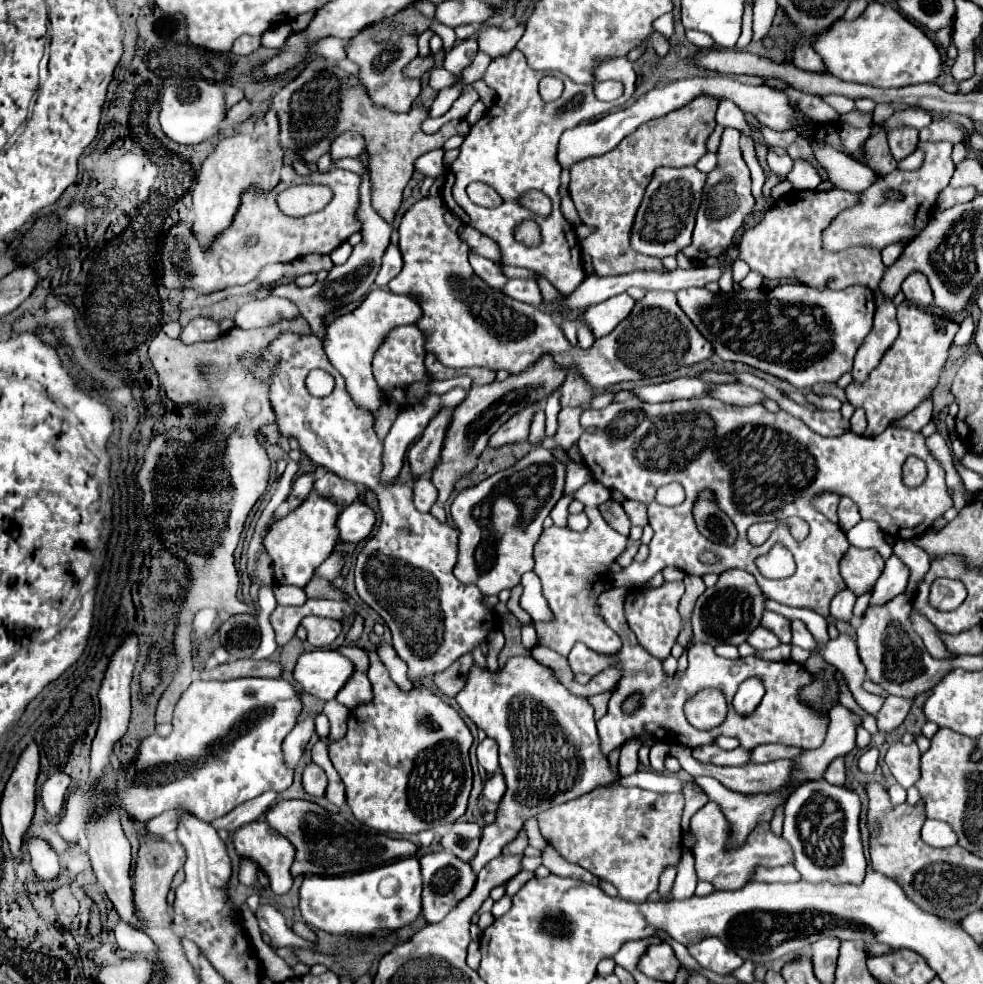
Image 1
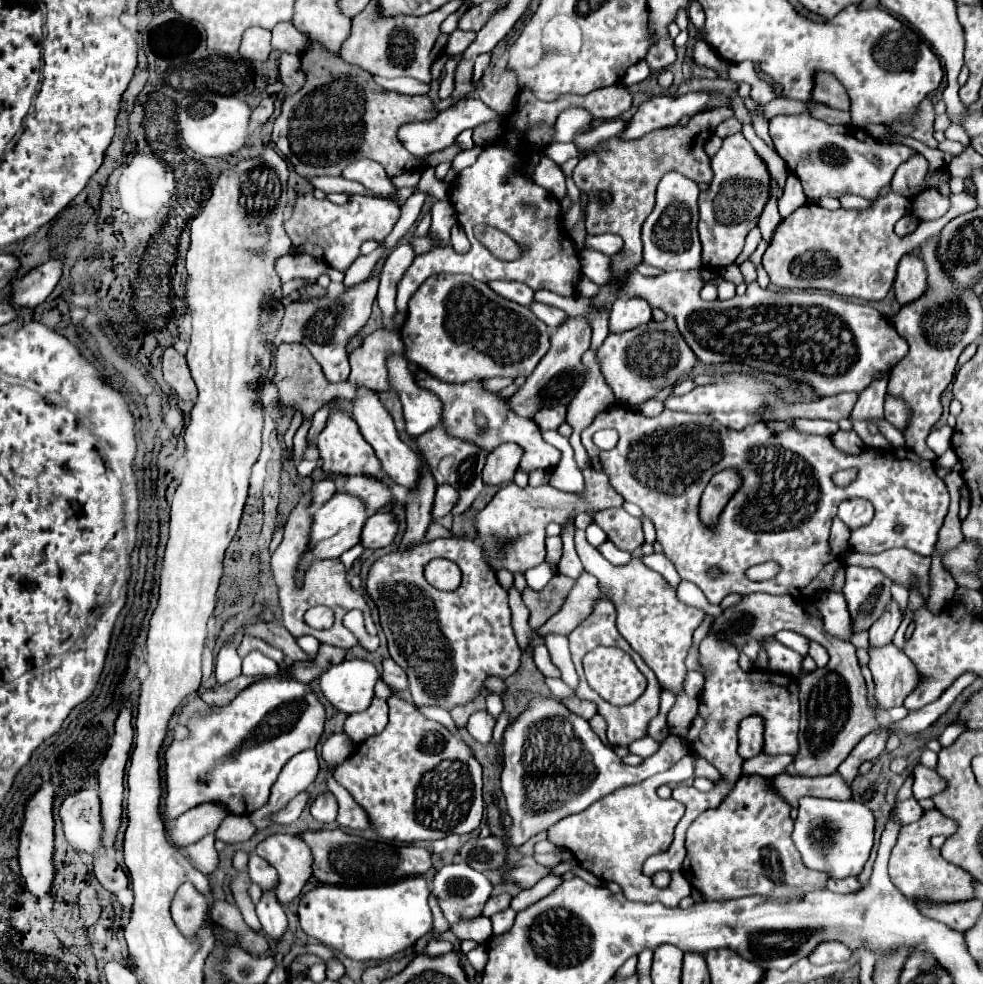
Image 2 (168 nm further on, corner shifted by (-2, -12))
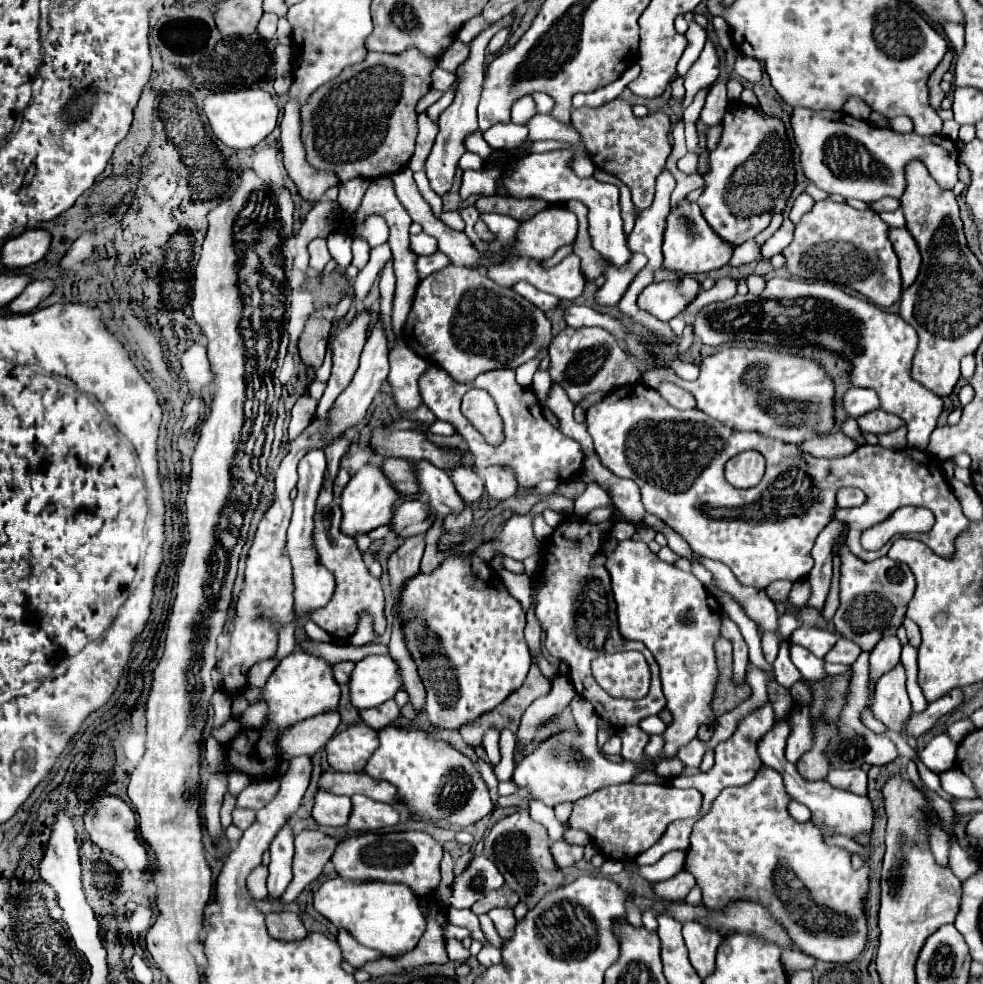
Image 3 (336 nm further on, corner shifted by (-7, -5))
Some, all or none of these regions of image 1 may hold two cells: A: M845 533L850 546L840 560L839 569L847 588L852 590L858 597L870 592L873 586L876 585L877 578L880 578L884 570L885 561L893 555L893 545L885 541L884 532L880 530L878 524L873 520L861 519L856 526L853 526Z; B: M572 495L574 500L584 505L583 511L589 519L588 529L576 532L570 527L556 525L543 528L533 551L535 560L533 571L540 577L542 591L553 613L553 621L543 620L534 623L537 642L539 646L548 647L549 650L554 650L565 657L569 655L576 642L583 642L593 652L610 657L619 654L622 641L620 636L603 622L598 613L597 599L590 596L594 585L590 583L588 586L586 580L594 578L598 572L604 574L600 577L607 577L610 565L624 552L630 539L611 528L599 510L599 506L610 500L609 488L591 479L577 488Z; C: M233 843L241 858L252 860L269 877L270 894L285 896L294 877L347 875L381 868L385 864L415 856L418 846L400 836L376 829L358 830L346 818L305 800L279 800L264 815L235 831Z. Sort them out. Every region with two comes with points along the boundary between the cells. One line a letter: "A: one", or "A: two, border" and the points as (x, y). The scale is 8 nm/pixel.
A: two, border (850, 546), (873, 548), (885, 560)
B: one
C: two, border (264, 818), (295, 848), (290, 867), (293, 877)

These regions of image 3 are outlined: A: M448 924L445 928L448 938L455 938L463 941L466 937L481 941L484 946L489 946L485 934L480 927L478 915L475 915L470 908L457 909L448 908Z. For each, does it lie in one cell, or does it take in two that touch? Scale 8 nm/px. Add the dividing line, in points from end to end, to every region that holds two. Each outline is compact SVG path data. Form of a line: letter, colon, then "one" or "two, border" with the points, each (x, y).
A: two, border (448, 923), (451, 922), (464, 926), (472, 936)

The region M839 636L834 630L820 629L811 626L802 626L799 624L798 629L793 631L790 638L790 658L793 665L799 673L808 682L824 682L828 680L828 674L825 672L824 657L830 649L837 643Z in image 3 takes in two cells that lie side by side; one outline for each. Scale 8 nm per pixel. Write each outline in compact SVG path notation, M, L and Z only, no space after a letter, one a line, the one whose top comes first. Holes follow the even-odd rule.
M799 624L798 629L791 634L790 644L804 647L811 651L811 654L824 658L837 643L838 638L839 636L834 630Z
M790 644L790 658L793 665L797 668L799 673L808 682L824 682L828 680L828 674L825 672L825 660L819 658L811 651L800 647L799 645Z

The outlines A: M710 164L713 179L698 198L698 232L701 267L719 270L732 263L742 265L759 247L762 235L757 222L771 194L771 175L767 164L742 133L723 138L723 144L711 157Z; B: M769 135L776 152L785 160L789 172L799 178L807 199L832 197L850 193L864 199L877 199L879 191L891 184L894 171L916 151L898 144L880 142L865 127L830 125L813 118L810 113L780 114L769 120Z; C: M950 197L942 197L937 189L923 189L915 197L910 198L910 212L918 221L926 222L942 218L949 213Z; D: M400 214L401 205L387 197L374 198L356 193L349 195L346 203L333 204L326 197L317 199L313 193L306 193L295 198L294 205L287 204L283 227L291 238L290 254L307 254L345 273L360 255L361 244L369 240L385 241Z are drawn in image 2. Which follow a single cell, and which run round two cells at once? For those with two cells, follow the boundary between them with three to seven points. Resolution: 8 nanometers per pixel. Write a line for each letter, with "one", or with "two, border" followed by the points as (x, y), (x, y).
A: two, border (756, 225), (749, 230), (745, 237), (743, 247), (734, 260), (735, 262)
B: one
C: one
D: one

